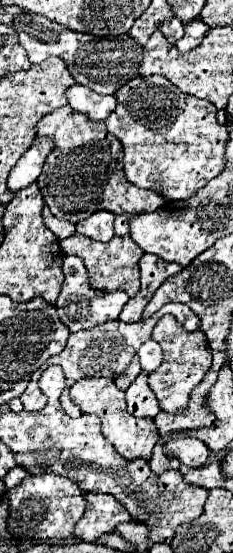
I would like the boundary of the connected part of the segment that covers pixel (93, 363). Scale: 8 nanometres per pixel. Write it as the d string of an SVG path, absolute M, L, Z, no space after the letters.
M169 303L169 305L161 307L155 315L151 315L151 317L147 317L147 319L139 319L139 321L135 321L135 323L125 323L125 321L121 321L121 319L115 319L115 321L103 323L101 327L93 327L93 329L89 329L89 331L71 333L71 335L69 335L69 341L67 341L67 345L65 345L65 349L63 349L59 355L47 359L47 361L31 375L31 381L29 381L27 389L25 389L23 395L21 395L21 403L23 403L25 411L39 411L39 409L43 409L43 407L47 405L47 397L45 397L45 393L37 387L37 381L39 381L41 373L43 373L49 365L61 365L61 367L63 367L63 373L65 373L65 379L67 379L67 387L65 387L65 391L63 391L61 397L59 397L61 407L63 407L63 411L65 411L69 417L79 417L79 415L81 415L81 409L69 399L69 387L71 387L75 381L83 379L83 377L111 377L111 379L119 377L119 375L129 367L129 363L131 363L131 359L137 355L139 347L141 347L145 341L151 339L151 331L153 331L155 321L157 321L161 315L167 315L167 313L173 315L187 331L195 331L195 329L201 327L201 321L197 319L197 315L193 315L193 311L191 311L189 307L185 307L185 305L181 305L181 303Z

